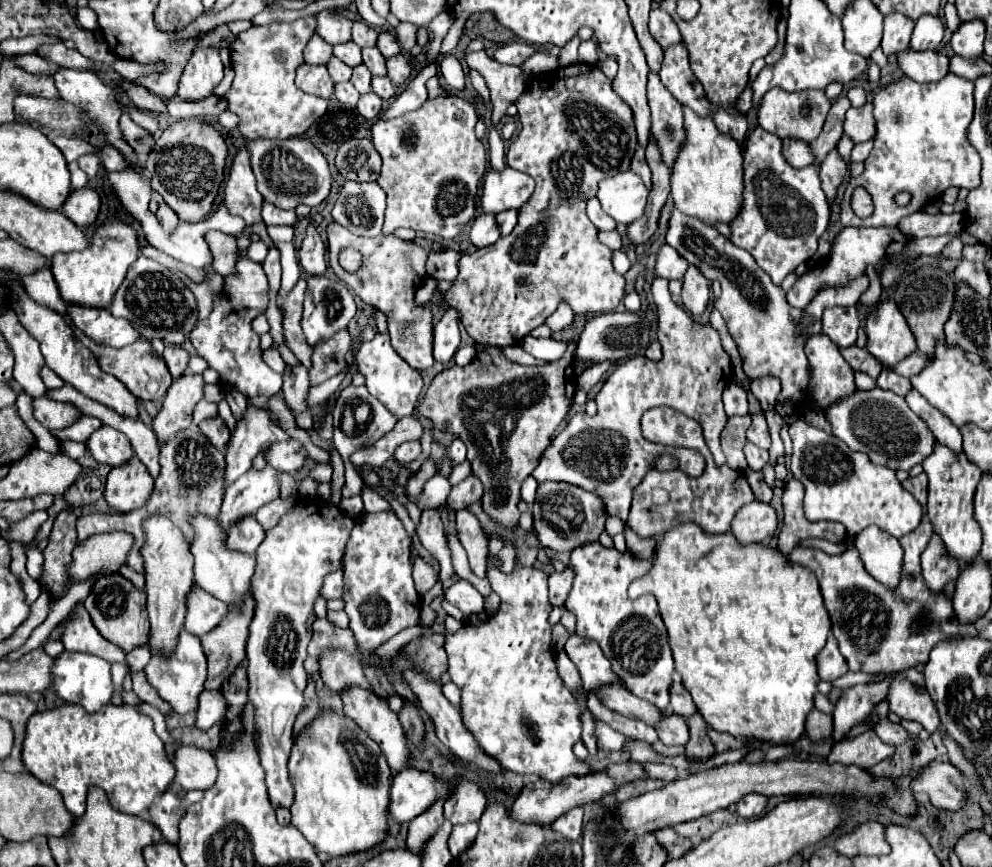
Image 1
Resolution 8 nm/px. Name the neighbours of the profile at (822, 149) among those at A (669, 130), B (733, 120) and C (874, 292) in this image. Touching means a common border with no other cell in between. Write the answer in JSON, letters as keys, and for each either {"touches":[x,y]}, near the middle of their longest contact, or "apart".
{"A":"apart","B":"apart","C":"apart"}

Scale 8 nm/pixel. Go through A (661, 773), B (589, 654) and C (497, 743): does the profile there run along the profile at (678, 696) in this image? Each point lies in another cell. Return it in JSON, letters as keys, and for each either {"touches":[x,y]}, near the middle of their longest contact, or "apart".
{"A":"apart","B":"apart","C":"apart"}

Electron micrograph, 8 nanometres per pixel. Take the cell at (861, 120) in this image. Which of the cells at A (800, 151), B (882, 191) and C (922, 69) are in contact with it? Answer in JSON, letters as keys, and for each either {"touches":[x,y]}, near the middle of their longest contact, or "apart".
{"A":"apart","B":{"touches":[874,120]},"C":"apart"}

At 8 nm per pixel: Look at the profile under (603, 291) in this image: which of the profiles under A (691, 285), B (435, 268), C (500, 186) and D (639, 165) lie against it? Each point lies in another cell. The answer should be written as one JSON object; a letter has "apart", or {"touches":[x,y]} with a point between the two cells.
{"A":"apart","B":{"touches":[457,269]},"C":{"touches":[530,176]},"D":{"touches":[633,156]}}

